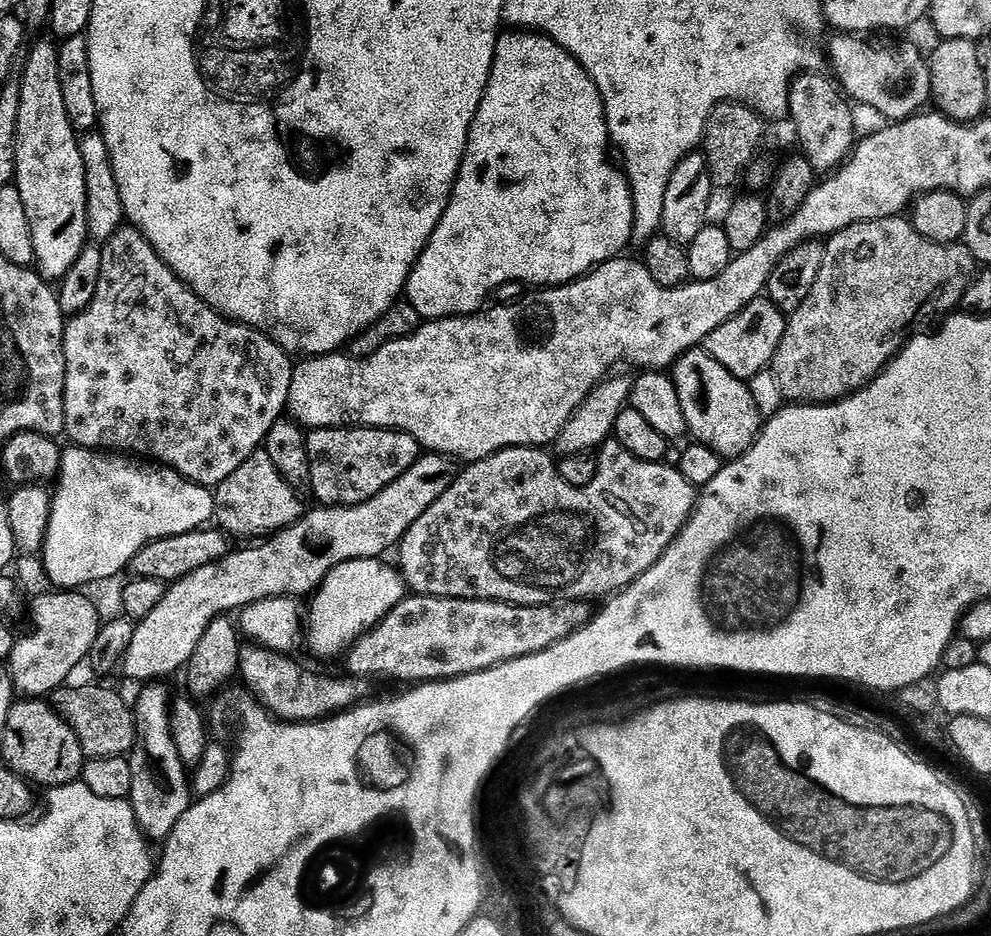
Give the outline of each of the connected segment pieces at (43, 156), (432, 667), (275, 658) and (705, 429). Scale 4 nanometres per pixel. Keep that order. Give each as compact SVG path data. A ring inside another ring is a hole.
M47 39L27 49L18 76L20 105L14 187L22 194L26 218L32 220L35 267L45 280L58 282L78 262L78 254L82 254L90 237L86 226L86 166L82 166L78 133L70 118L66 118L62 82L58 82L60 50L55 39Z
M419 594L409 595L401 600L398 606L394 606L394 610L390 610L390 614L386 614L386 618L382 618L375 628L365 632L346 652L348 658L348 668L356 676L389 676L392 680L412 680L408 682L431 682L433 680L453 680L456 676L465 676L466 674L474 674L481 672L487 668L496 668L499 664L505 664L511 660L518 658L526 658L538 654L542 650L546 650L550 646L557 644L559 640L565 640L569 634L575 632L589 619L590 612L587 612L585 605L580 602L564 602L559 606L556 604L539 604L533 606L531 604L503 604L497 600L447 600L445 596L421 596Z
M244 646L240 650L239 679L244 679L244 684L249 693L258 701L275 719L284 721L285 724L309 724L311 720L323 720L335 716L338 712L347 712L350 707L348 701L348 684L344 680L338 680L330 676L319 676L308 668L303 668L289 655L271 652L259 646Z
M703 347L684 353L671 369L676 383L678 402L682 402L682 414L693 441L709 444L719 456L735 458L743 456L756 440L762 427L758 406L754 406L751 387L739 380L726 366L714 362Z

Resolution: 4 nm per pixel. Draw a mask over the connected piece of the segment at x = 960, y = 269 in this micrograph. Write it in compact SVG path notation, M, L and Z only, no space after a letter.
M903 215L867 220L827 237L822 270L818 270L814 290L787 317L784 337L770 365L781 397L792 404L831 404L833 400L851 396L877 376L904 347L908 327L915 320L935 312L951 313L959 305L973 275L974 261L966 245L930 242Z

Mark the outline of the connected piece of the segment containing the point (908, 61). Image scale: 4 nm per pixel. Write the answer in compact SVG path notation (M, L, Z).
M836 34L833 35L833 40L828 44L828 60L832 63L831 75L834 77L835 83L839 85L842 89L844 96L847 97L849 101L855 102L857 104L865 104L866 106L874 106L879 113L884 114L885 118L889 122L899 122L902 120L907 120L909 116L915 116L921 111L932 99L932 79L930 78L930 70L928 69L928 62L925 53L920 53L918 49L912 44L871 44L871 39L861 38L856 34Z

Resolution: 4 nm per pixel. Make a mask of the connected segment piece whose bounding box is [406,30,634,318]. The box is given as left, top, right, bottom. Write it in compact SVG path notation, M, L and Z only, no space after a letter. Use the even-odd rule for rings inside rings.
M527 30L505 31L496 41L488 88L484 91L484 100L478 106L478 114L468 135L468 145L460 163L456 184L452 188L452 197L430 242L416 259L416 264L408 276L406 299L412 303L414 310L418 310L422 318L470 316L479 313L485 307L484 299L487 298L488 292L510 283L511 280L540 284L536 286L571 284L573 280L587 276L592 269L606 263L607 260L617 259L623 253L620 251L632 240L634 202L625 173L618 168L617 170L612 168L611 162L608 161L608 148L610 149L610 137L602 94L598 94L598 86L594 86L590 74L586 74L584 67L546 35Z

